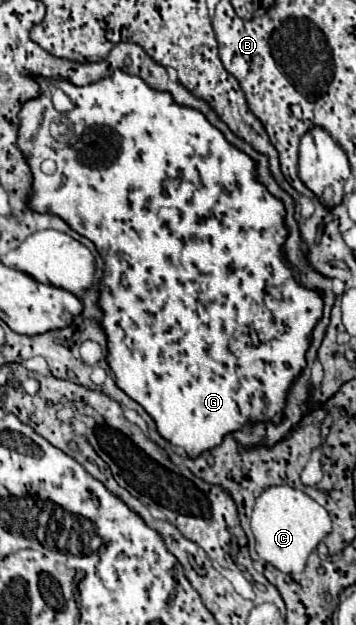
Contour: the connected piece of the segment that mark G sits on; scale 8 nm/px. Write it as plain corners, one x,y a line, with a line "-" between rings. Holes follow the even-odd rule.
118,71
118,73
114,73
112,77
106,77
106,79
98,81
98,83
90,83
90,85
84,85
84,87
76,87
76,85
70,83
70,81
54,81
54,79
52,79
50,83
52,83
54,87
60,87
60,89
72,99
74,109
66,113
66,119
64,119
64,115
54,113
54,109
50,109
50,113
46,113
46,115
42,115
42,111
38,110
36,110
36,113
26,113
28,109
34,109
34,107
36,107
36,101
40,101
40,99
46,101
46,105
52,105
50,95
46,97
46,89
42,89
40,97
26,101
24,107
22,107
22,111
20,111
20,127
17,145
26,157
26,161
33,176
32,188
34,189
32,189
32,193
28,199
28,207
38,213
51,213
50,209
54,209
54,215
62,217
76,233
88,237
88,239
96,245
98,253
100,253
102,259
104,259
104,274
100,282
100,291
102,291
102,293
100,293
99,302
102,311
104,311
104,321
102,321
102,325
104,325
106,335
108,335
108,365
110,365
110,369
112,369
112,373
114,373
114,377
116,377
116,385
118,385
128,397
132,397
134,401
138,401
138,403
152,415
152,419
156,421
158,433
160,433
164,439
168,439
174,447
186,449
190,457
198,457
198,453
202,453
202,451
206,451
206,449
212,449
214,445
218,445
218,441
222,441
222,437
224,437
226,433
232,433
234,429
242,429
242,425
246,425
246,421
250,421
250,417
254,417
254,421
272,421
272,423
278,423
278,421
282,419
282,409
284,409
284,405
286,405
286,391
288,391
288,387
292,385
292,381
300,375
302,367
306,365
304,355
306,355
306,351
308,351
308,347
310,347
310,335
312,335
312,329
314,329
316,321
322,317
322,297
320,297
318,291
310,291
310,289
300,287
300,283
294,279
294,273
288,271
286,263
282,261
282,245
284,245
284,239
286,239
286,227
284,227
284,221
282,221
282,219
284,219
284,205
282,205
276,197
272,197
272,195
266,191
264,185
260,185
260,183
254,179
254,165
256,165
256,163
254,163
248,155
244,155
242,151
238,151
236,147
232,147
232,145
224,139
224,135
222,135
216,127
212,127
212,125
208,123
208,119
206,119
200,111
190,109
190,107
176,105
174,99
170,97
170,93
162,93
162,91
150,89
140,77
132,77
132,75
126,75
126,73
-
54,119
64,119
64,121
70,119
70,125
74,125
74,137
66,137
66,139
60,141
62,133
52,133
52,135
50,135
50,125
46,125
46,121
54,121
-
68,203
80,203
80,217
68,217
-
258,391
262,391
264,397
268,397
268,399
248,399
250,393
252,393
252,397
256,397
254,393
258,393

